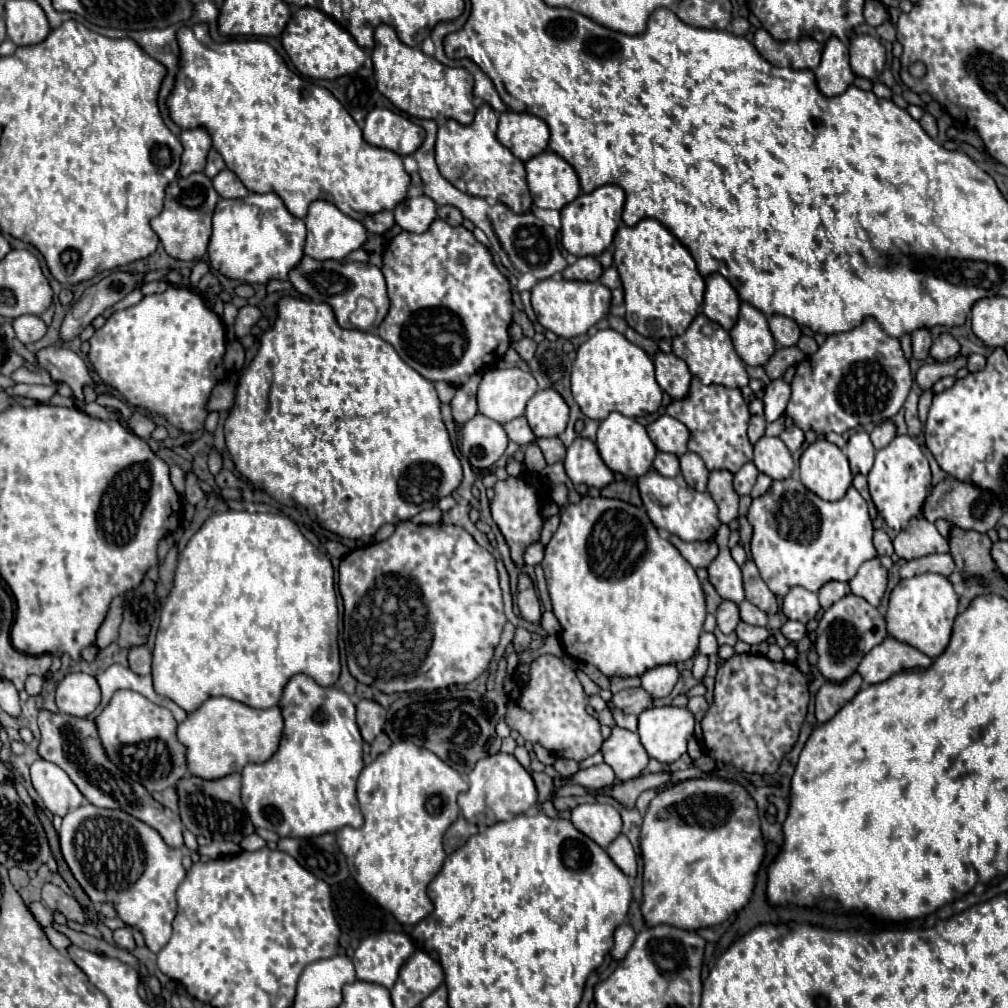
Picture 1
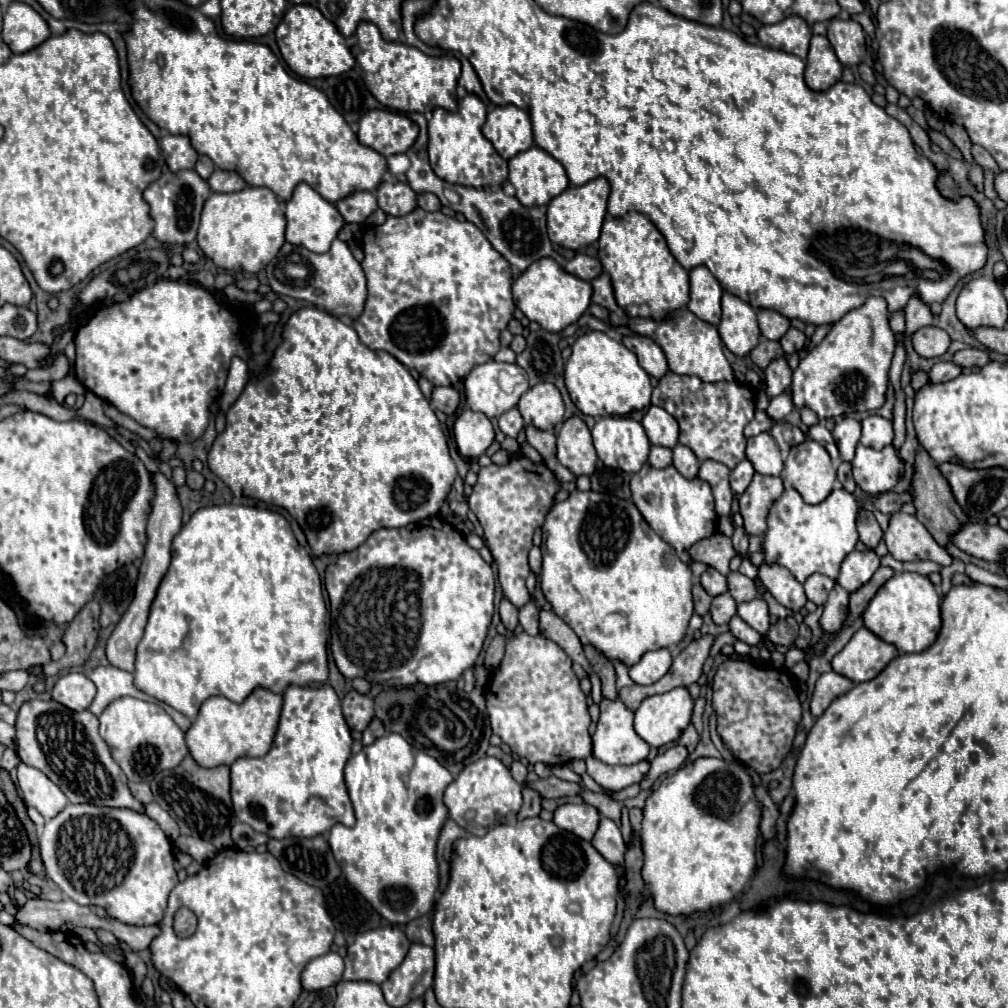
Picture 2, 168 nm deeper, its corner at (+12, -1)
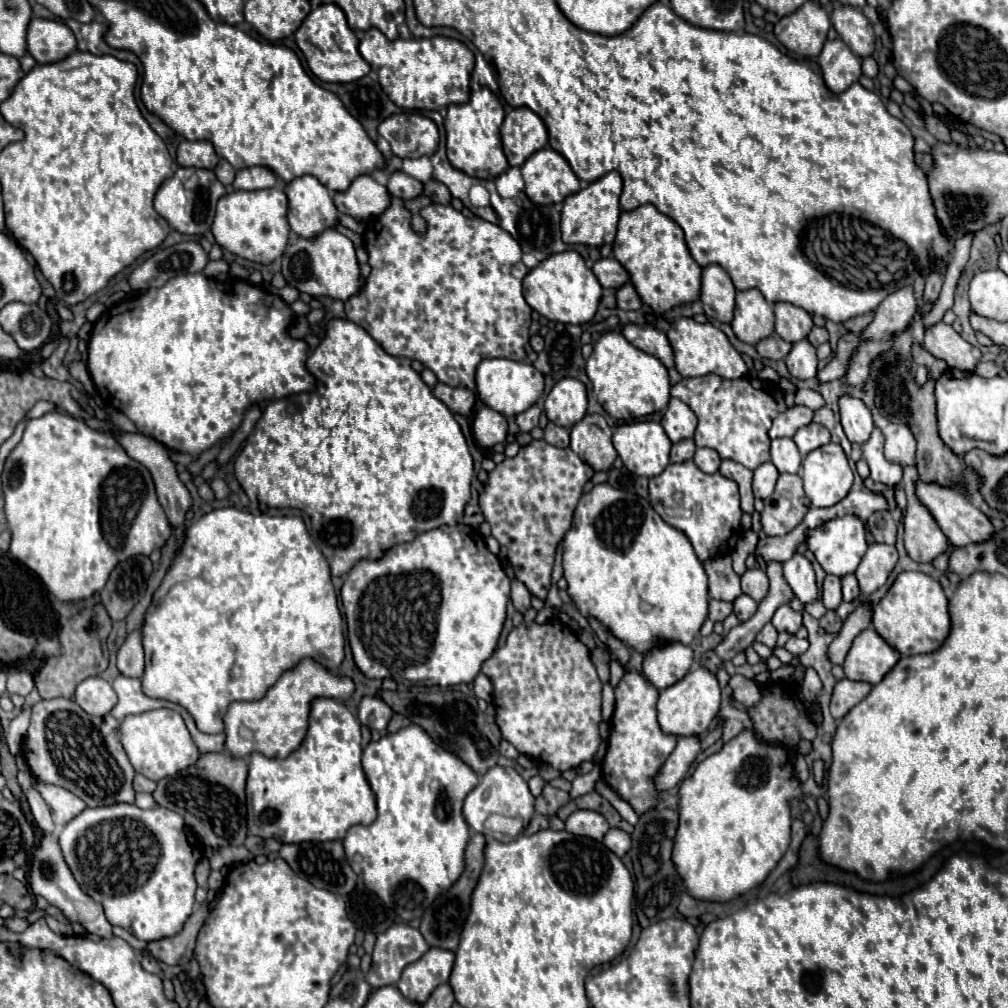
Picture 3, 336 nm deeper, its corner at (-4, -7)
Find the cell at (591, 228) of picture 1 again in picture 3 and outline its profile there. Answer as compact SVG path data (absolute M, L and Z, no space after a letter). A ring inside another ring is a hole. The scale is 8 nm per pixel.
M610 172L580 192L568 196L562 208L562 240L566 244L586 244L586 246L604 246L612 244L616 236L616 224L620 218L620 194L622 194L622 178L618 172Z

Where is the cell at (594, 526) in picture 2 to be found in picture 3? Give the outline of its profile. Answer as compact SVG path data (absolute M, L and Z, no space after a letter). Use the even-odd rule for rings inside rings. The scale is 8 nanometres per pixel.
M598 484L580 498L572 526L562 542L562 568L568 582L568 596L578 612L586 618L596 618L632 650L648 654L656 646L674 642L688 646L700 632L708 618L708 576L686 534L666 524L648 500L616 490L610 484Z

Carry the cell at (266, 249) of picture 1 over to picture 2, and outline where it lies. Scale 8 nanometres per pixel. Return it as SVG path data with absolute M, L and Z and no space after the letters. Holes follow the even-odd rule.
M246 186L240 192L218 194L212 192L202 208L200 228L198 228L198 246L202 252L214 260L216 266L228 272L250 272L266 268L266 264L276 256L284 244L286 216L284 206L270 188Z

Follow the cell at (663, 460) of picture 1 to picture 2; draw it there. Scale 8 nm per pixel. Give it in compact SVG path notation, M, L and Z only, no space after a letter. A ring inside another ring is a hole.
M652 446L648 462L656 468L666 468L672 464L672 450L664 448L664 446Z

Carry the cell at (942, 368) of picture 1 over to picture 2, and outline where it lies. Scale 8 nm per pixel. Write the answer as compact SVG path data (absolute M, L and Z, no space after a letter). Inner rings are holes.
M968 348L968 350L960 350L954 354L954 364L962 366L962 368L972 368L972 366L984 366L990 362L990 356L986 350L976 350L976 348Z

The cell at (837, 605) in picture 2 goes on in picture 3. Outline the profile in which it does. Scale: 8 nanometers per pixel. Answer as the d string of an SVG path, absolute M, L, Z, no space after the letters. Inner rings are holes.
M848 574L842 578L842 594L844 594L846 602L854 602L860 596L860 588L858 588L854 574Z

